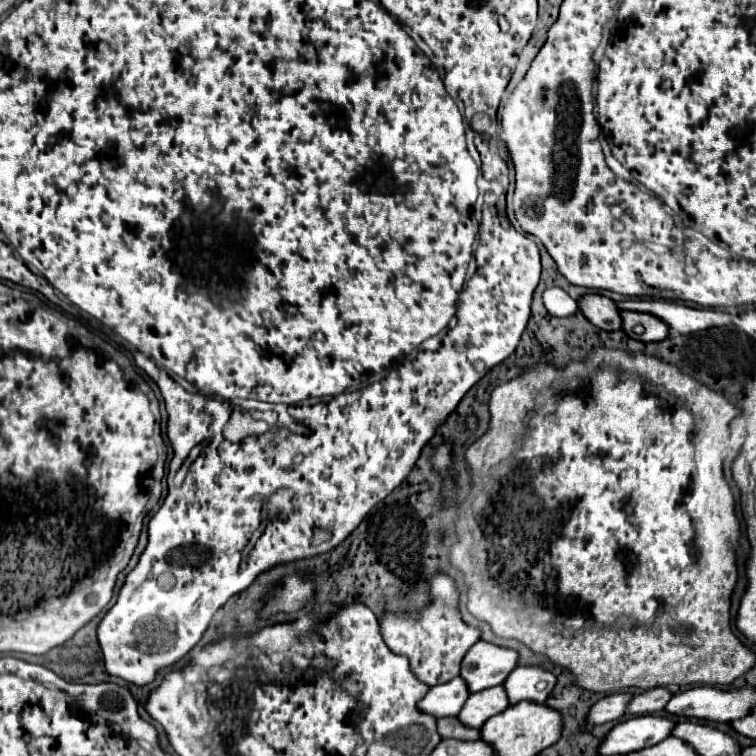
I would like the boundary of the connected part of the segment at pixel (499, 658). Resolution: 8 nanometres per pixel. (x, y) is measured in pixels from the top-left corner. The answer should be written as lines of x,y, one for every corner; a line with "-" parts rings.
480,640
464,656
460,676
468,682
472,692
480,692
490,686
504,684
508,674
518,666
518,658
518,652
512,648

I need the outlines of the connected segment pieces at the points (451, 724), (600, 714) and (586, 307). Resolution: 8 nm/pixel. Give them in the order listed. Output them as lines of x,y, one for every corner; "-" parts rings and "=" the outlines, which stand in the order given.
446,716
438,720
438,730
442,738
458,738
458,740
476,740
480,738
478,728
464,726
456,716
=
612,694
596,702
588,714
588,724
604,724
608,720
618,720
626,714
632,694
=
586,294
578,300
578,306
582,310
582,314
598,328
614,332
622,328
622,316
620,316
620,308
616,306
614,300
610,300
608,296
600,296
600,294

